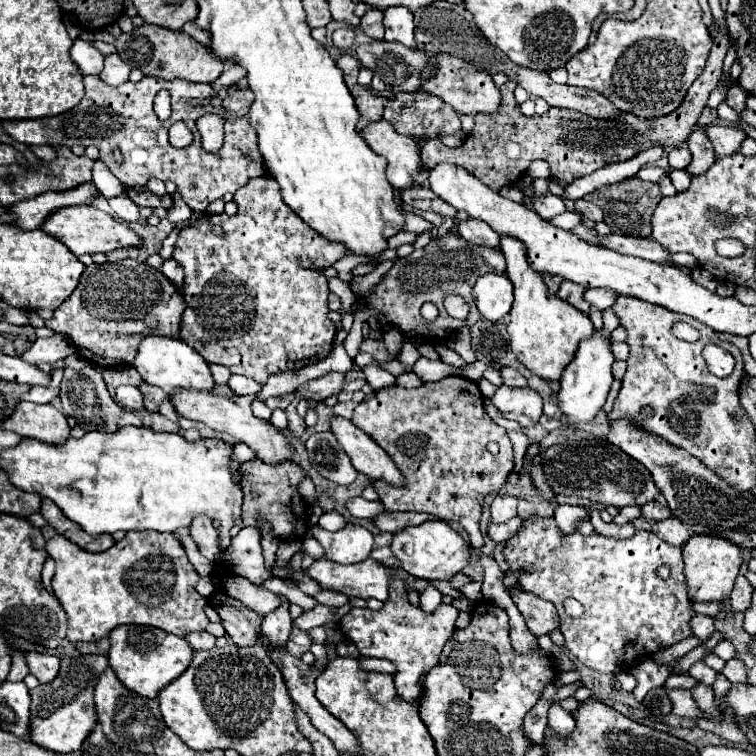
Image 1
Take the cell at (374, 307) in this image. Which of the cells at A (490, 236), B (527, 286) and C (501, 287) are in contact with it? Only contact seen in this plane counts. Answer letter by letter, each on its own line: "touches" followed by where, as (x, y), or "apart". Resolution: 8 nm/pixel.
A: touches (476, 243)
B: touches (505, 260)
C: touches (473, 286)

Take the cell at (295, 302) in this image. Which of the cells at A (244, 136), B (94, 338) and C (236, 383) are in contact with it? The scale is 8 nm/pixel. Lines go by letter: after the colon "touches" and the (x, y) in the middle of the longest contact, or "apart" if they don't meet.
A: touches (249, 180)
B: touches (182, 311)
C: touches (248, 377)

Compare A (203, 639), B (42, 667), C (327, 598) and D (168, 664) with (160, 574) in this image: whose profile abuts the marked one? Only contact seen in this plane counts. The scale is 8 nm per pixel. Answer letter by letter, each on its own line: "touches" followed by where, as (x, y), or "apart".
A: touches (194, 631)
B: apart
C: apart
D: touches (147, 626)

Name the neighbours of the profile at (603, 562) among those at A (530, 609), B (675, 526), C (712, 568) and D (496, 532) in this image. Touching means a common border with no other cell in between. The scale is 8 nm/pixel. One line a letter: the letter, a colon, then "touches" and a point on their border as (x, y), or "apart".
A: touches (547, 601)
B: touches (665, 541)
C: touches (684, 577)
D: touches (516, 533)

